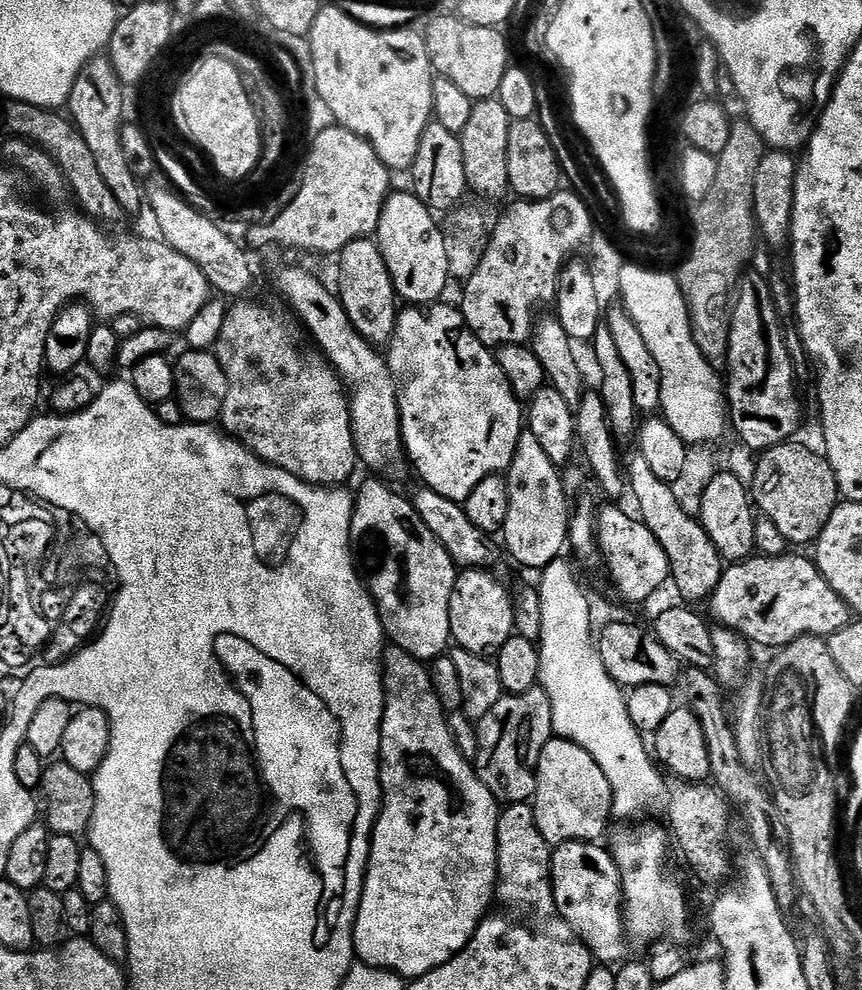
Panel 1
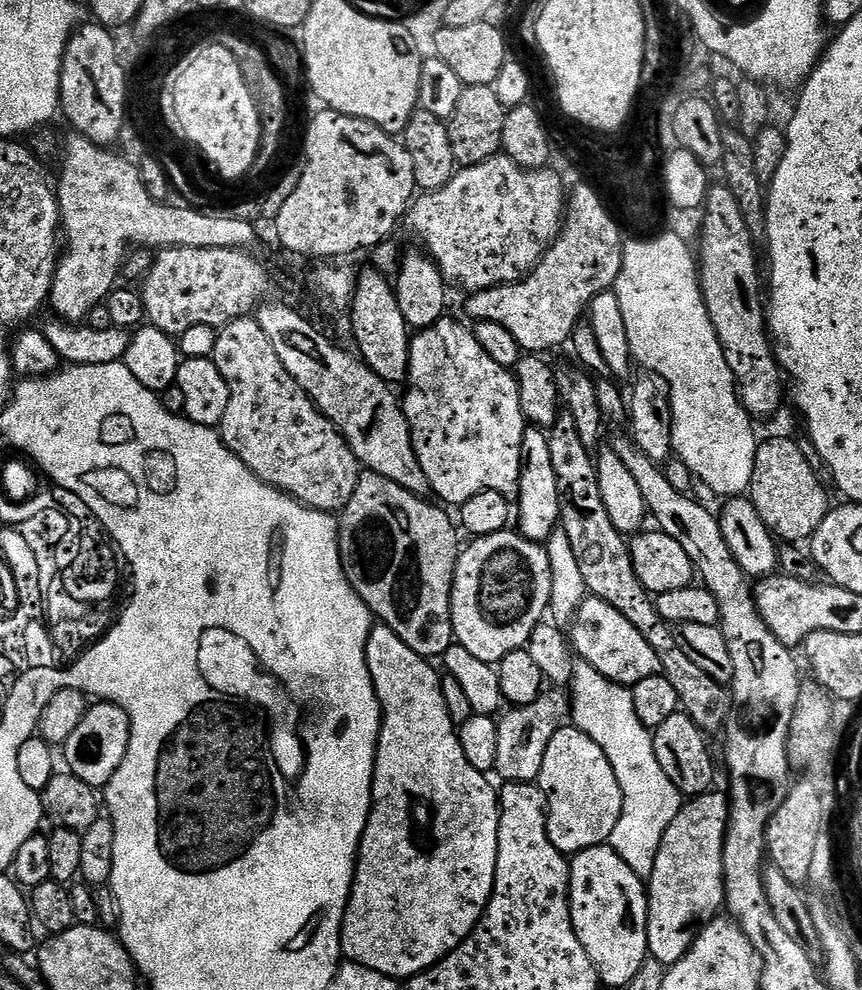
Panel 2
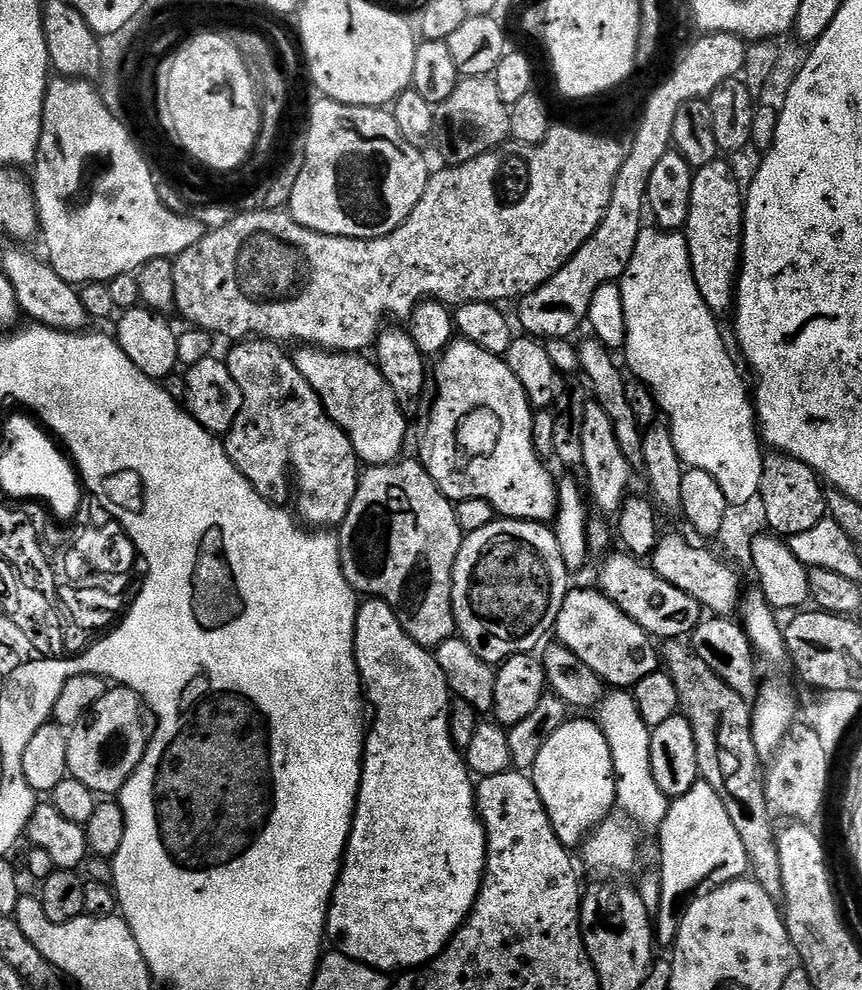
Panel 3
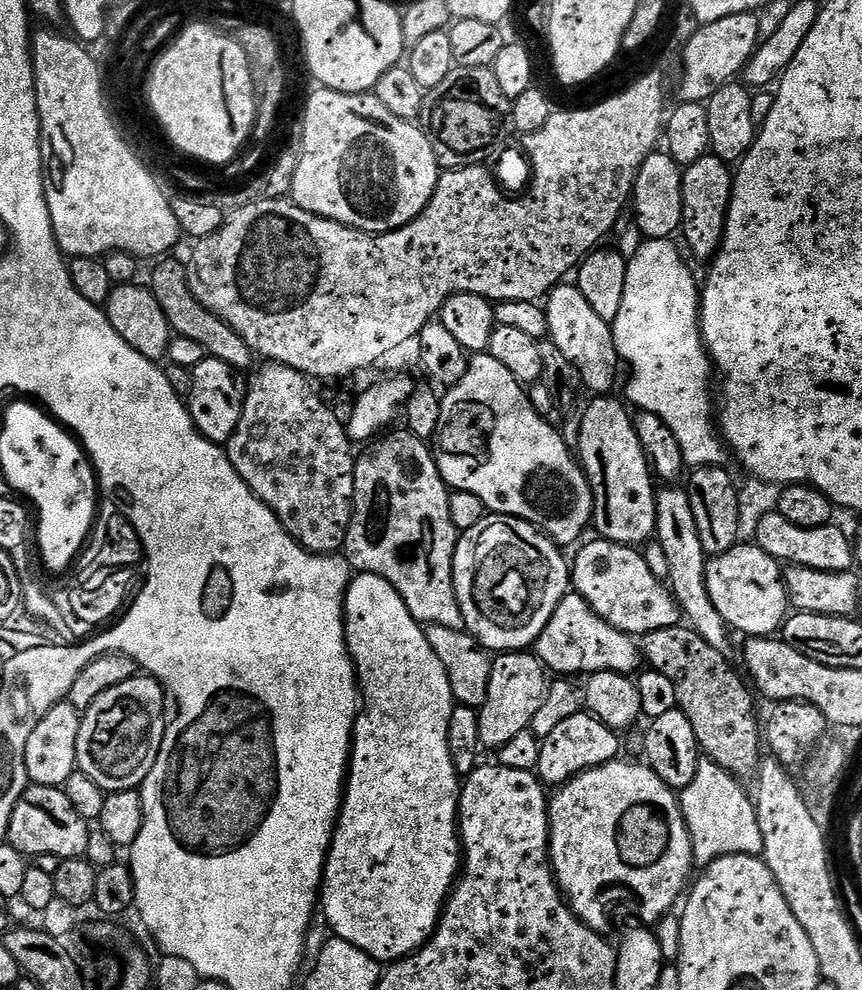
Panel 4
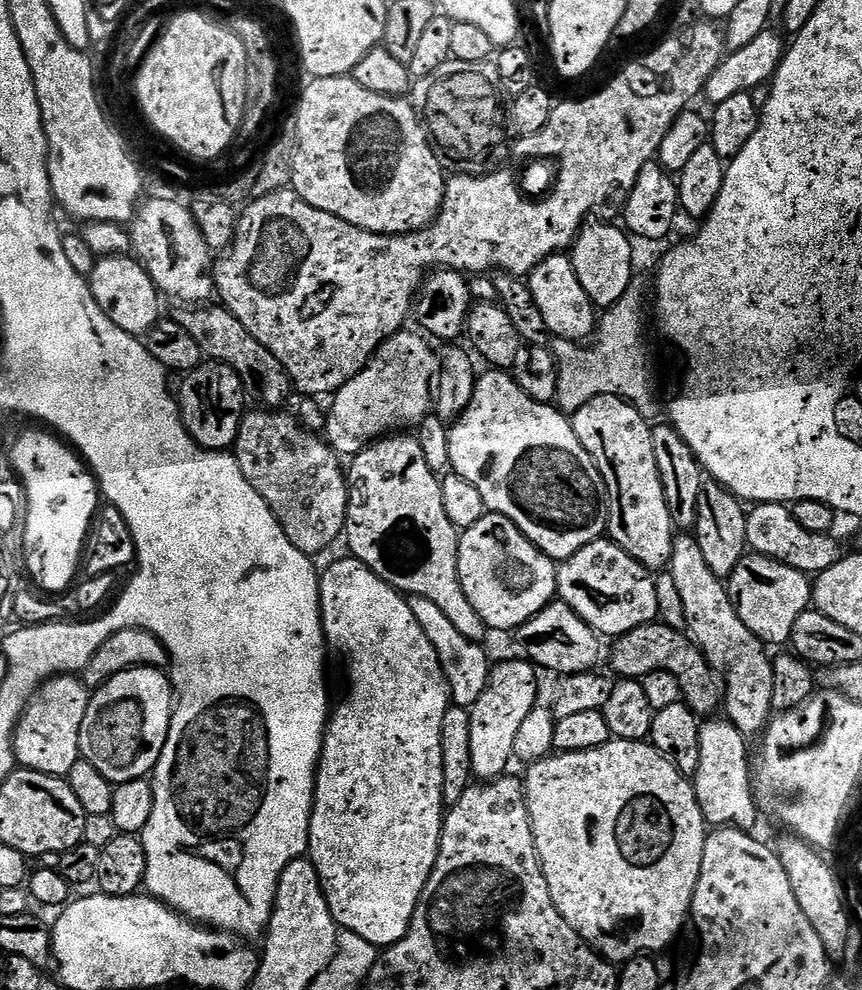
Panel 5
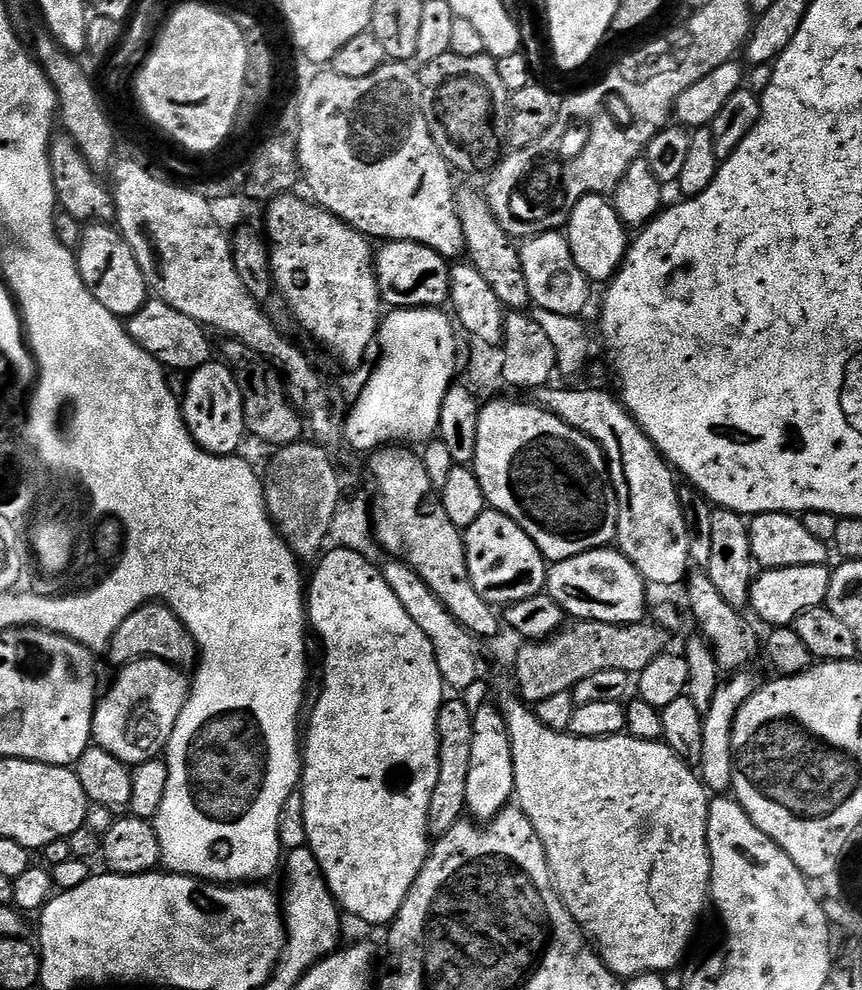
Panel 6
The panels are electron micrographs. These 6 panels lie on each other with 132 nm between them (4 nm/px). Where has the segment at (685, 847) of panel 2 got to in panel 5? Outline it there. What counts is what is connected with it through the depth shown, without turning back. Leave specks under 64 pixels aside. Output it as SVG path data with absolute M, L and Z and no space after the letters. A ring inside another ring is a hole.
M708 718L701 723L698 746L698 770L694 774L696 797L705 821L712 826L735 826L755 829L756 793L752 783L749 741L727 718Z

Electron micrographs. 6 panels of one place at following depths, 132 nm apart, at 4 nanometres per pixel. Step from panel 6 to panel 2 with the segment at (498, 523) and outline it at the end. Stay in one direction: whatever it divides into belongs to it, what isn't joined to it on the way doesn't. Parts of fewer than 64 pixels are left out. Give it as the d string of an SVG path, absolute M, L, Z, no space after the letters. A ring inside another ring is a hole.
M516 530L477 536L471 543L456 560L452 634L455 643L470 650L474 658L496 666L508 655L527 649L535 628L545 623L552 606L550 558L543 543L528 540Z

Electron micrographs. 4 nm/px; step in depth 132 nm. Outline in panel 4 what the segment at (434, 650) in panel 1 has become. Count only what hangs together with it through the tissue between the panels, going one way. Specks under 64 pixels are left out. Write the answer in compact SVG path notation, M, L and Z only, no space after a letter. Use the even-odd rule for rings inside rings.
M407 430L388 435L381 435L365 447L369 448L364 453L357 455L352 475L356 497L352 500L352 521L344 536L342 555L349 569L386 578L421 626L446 626L450 630L465 631L452 581L458 533L450 518L450 489L438 470L433 449L425 441Z

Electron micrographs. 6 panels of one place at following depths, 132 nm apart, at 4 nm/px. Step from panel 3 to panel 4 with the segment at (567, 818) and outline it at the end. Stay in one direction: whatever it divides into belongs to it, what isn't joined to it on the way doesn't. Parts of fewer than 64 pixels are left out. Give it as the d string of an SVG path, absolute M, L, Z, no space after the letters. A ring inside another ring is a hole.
M587 711L576 712L566 722L558 722L548 736L543 737L540 757L535 766L535 773L548 786L567 784L579 772L587 768L597 768L599 764L608 764L621 755L620 740L613 729ZM552 784L552 785L551 785Z

